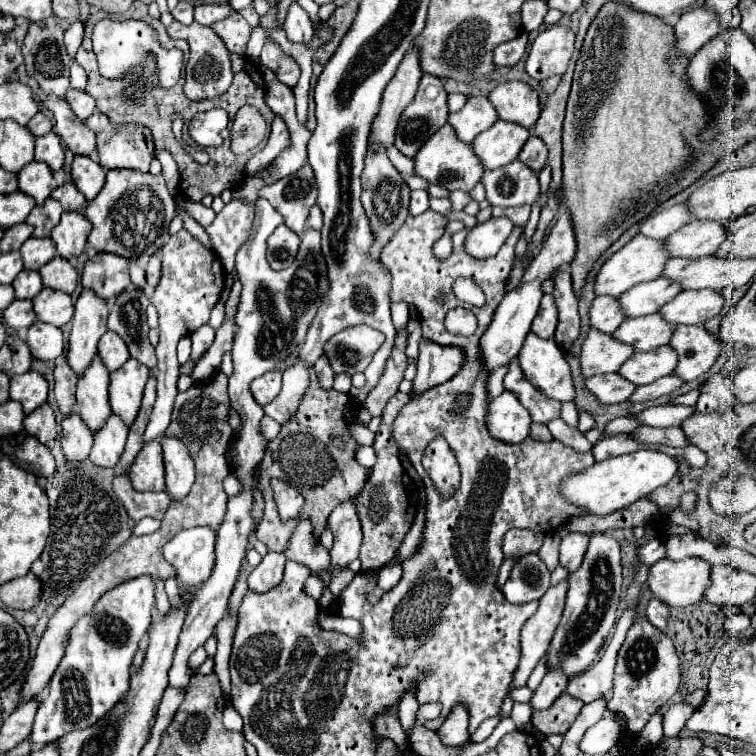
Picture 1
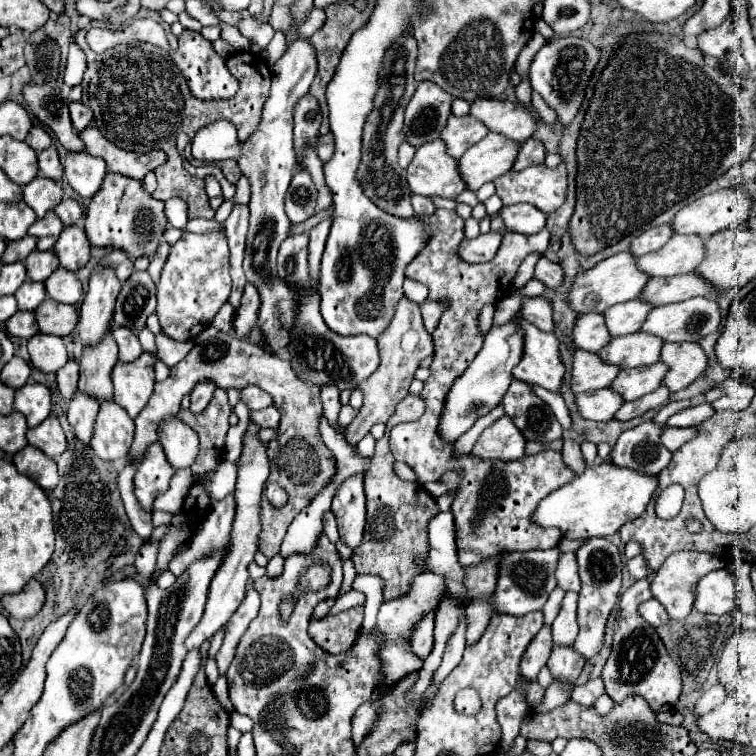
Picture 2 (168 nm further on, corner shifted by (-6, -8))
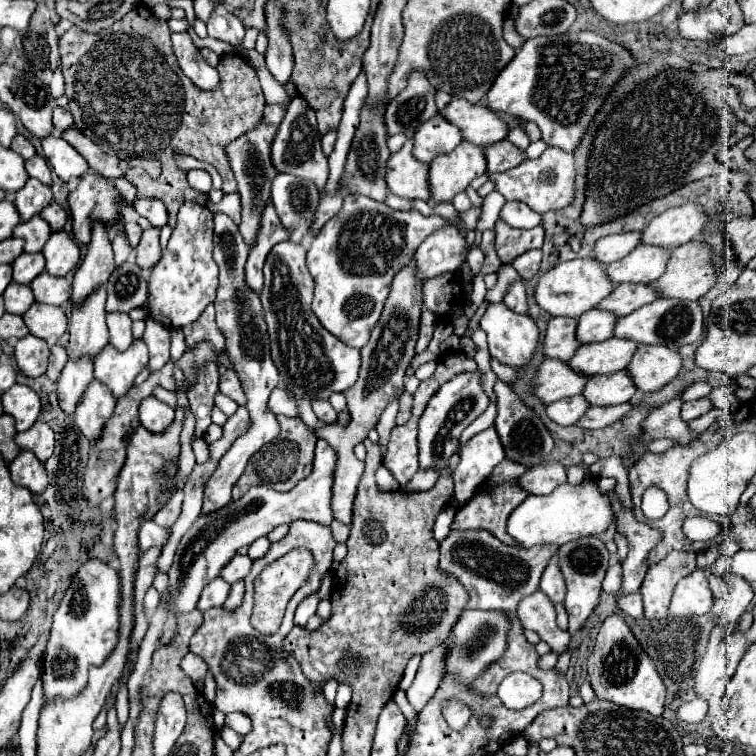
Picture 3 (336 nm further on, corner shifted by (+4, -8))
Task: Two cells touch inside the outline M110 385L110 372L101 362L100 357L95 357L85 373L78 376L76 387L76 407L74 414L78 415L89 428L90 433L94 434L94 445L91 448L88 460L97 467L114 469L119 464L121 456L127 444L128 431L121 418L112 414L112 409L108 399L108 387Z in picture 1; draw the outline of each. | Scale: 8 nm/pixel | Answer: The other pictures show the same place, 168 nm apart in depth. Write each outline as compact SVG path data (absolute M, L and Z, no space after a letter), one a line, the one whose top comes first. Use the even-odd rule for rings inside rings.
M98 356L85 373L78 376L74 414L84 420L92 434L102 429L112 414L108 399L109 385L110 372Z
M110 414L102 429L94 433L94 445L88 460L97 467L115 470L123 456L129 429L121 418Z

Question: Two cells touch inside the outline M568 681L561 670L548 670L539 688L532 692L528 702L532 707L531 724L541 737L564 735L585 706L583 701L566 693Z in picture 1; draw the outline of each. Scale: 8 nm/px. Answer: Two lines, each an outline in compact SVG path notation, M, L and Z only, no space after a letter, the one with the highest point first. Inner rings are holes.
M548 670L539 684L539 688L532 692L528 702L532 707L532 712L551 707L557 697L566 692L568 681L568 677L565 677L561 670Z
M563 692L551 707L532 712L532 729L539 732L541 737L551 734L564 735L566 731L570 730L572 723L575 722L575 718L578 717L584 706L583 701Z

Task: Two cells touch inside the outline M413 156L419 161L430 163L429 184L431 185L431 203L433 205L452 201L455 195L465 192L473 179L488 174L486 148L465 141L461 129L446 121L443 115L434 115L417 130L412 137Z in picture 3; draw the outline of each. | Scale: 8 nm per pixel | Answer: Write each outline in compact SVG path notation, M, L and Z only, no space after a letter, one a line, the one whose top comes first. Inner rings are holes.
M434 115L412 137L413 156L430 163L436 157L449 154L463 142L461 129L446 121L443 115Z
M463 140L451 153L430 162L429 184L433 205L452 201L473 179L488 174L486 148Z

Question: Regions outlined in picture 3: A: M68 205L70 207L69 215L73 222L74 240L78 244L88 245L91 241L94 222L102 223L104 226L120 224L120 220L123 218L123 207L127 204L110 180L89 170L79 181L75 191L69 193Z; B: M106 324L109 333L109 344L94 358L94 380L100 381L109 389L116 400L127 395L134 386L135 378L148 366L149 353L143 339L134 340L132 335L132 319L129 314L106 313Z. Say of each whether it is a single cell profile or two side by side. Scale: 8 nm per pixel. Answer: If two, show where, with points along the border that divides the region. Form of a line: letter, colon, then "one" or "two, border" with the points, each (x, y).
A: one
B: two, border (133, 339), (131, 344), (123, 351), (109, 344)

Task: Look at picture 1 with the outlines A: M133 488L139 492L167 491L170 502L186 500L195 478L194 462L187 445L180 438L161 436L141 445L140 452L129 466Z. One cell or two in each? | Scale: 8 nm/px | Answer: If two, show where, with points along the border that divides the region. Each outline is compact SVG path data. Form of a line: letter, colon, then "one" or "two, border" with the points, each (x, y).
A: two, border (159, 440), (164, 465), (165, 489)

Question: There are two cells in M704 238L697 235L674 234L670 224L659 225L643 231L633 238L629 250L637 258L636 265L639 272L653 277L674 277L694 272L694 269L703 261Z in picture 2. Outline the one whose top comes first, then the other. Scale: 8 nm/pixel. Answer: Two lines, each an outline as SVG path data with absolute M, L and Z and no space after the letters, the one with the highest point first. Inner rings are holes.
M663 224L652 229L647 229L647 231L643 231L641 235L633 238L628 251L630 251L631 255L635 256L635 258L640 258L647 253L657 251L657 249L663 247L672 235L674 235L674 233L670 224Z
M674 234L657 251L637 258L637 269L650 278L674 277L694 272L703 261L704 240L697 235Z

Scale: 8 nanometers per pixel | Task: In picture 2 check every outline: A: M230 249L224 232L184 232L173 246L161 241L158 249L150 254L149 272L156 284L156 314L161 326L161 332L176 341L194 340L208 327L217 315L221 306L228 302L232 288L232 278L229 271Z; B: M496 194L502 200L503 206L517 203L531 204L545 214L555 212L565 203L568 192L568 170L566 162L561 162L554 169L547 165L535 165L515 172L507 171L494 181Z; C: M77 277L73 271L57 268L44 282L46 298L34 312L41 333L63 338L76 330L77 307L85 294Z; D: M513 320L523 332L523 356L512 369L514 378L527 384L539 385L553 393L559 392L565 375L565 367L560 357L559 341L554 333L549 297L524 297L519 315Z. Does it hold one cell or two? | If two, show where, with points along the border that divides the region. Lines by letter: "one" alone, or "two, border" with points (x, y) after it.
A: two, border (171, 246), (160, 271), (158, 281), (155, 283)
B: one
C: two, border (46, 296), (59, 302), (73, 304), (76, 307)
D: two, border (519, 315), (541, 329), (553, 332)

